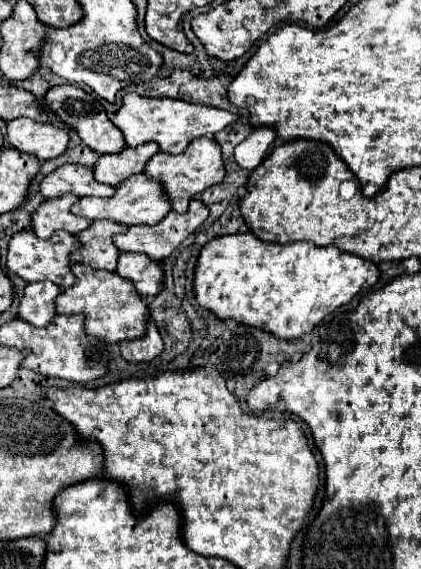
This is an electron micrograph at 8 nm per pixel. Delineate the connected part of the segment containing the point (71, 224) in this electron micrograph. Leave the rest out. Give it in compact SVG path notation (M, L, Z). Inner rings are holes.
M69 195L67 197L57 197L55 201L47 199L39 205L39 209L35 213L31 213L31 229L39 239L47 239L51 237L53 231L63 229L71 235L87 229L89 221L83 217L73 215L69 209L71 205L77 201L79 197Z

